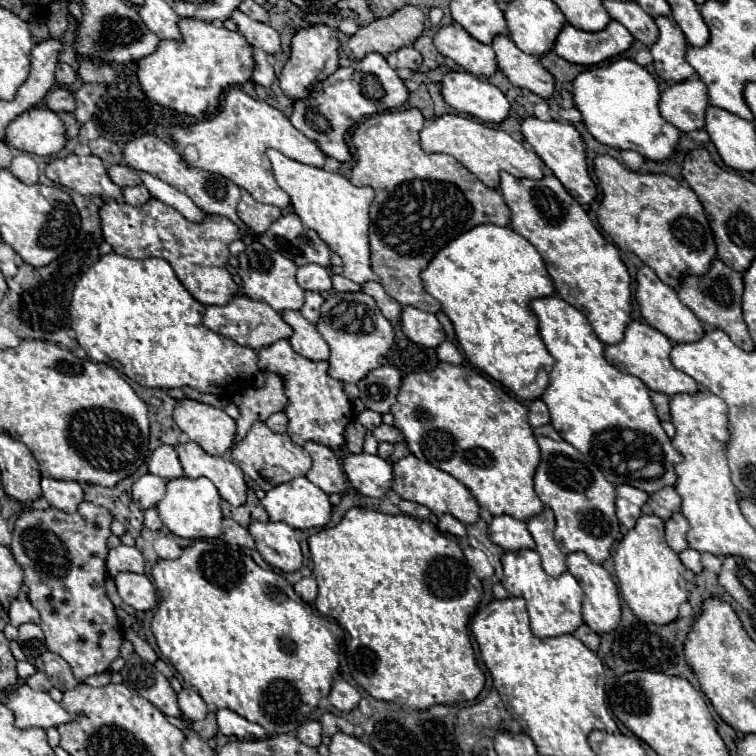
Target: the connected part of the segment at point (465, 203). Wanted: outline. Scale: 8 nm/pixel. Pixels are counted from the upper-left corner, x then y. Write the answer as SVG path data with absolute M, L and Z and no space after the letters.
M418 108L408 110L386 110L382 114L368 116L362 120L354 134L352 144L356 148L356 164L350 172L350 180L356 186L372 186L376 196L370 204L370 262L372 272L380 278L384 290L402 306L414 306L424 312L436 314L440 304L436 298L426 294L420 270L426 268L428 260L450 240L468 232L478 224L508 226L510 212L502 194L494 188L484 186L470 170L466 170L456 158L448 154L430 154L420 148L420 128L424 126L424 116Z

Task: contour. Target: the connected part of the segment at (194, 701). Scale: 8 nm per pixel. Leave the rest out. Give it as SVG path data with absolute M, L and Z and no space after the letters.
M184 686L182 692L178 694L178 704L180 704L180 710L182 710L182 716L188 718L188 720L204 720L204 716L208 714L208 706L206 702L202 700L202 696L190 688L190 686Z

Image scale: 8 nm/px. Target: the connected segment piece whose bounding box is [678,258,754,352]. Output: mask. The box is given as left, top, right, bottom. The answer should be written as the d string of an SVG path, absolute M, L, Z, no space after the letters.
M716 258L716 260L712 260L712 266L706 274L702 274L702 276L694 276L694 274L682 276L682 282L680 282L680 288L678 288L678 298L698 316L700 322L704 322L704 326L724 330L736 346L750 352L750 350L754 350L754 342L752 342L752 338L748 334L748 328L742 320L742 308L740 308L742 290L744 290L742 274Z

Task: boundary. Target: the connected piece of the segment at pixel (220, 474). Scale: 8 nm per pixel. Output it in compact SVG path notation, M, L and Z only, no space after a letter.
M196 442L176 446L176 452L188 478L200 478L200 476L210 478L218 488L220 496L228 500L232 506L240 506L246 502L244 472L238 464L222 456L206 454Z

